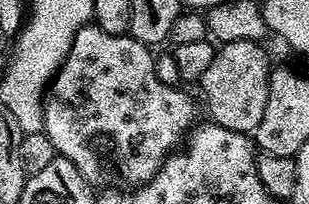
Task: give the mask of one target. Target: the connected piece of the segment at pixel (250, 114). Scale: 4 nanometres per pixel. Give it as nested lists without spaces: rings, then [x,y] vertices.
[[[250,40],[225,43],[217,50],[206,73],[202,73],[198,87],[204,90],[208,111],[212,114],[209,115],[211,122],[217,123],[219,127],[252,133],[262,121],[262,113],[266,113],[268,82],[273,68],[262,47],[259,42]]]

